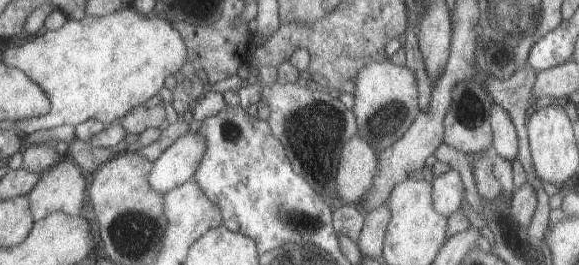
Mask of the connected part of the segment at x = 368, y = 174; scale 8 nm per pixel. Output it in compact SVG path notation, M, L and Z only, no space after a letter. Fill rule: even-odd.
M360 137L344 143L340 161L340 199L344 203L362 203L366 193L374 187L374 171L378 171L380 153L374 153L372 145Z

